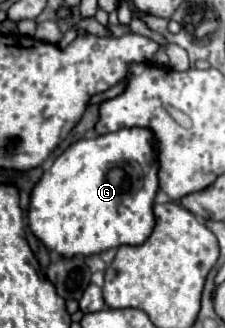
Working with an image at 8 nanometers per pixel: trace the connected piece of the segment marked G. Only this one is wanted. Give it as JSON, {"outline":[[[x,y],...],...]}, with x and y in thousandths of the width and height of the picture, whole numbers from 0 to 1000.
{"outline":[[[542,390],[329,433],[142,573],[124,622],[124,689],[142,713],[276,787],[418,780],[551,744],[640,744],[684,695],[676,622],[702,579],[684,445],[684,415],[649,390]]]}

